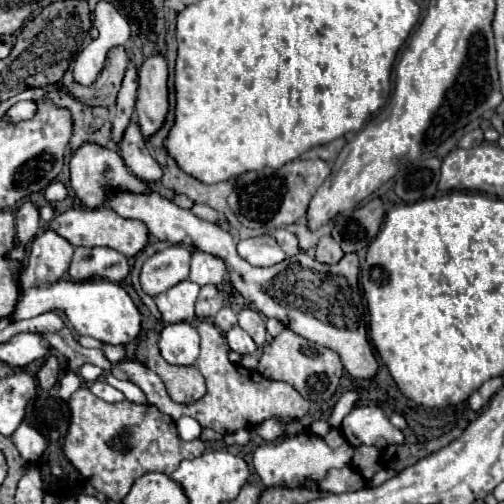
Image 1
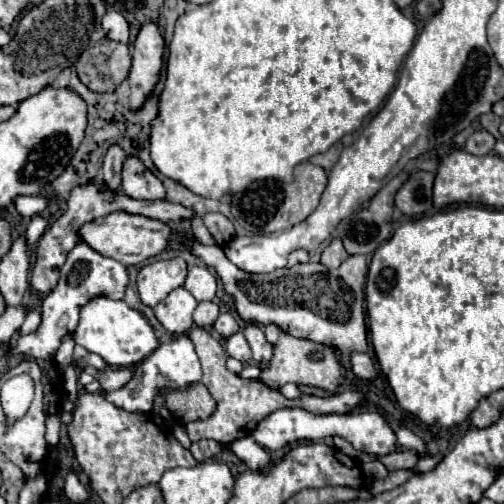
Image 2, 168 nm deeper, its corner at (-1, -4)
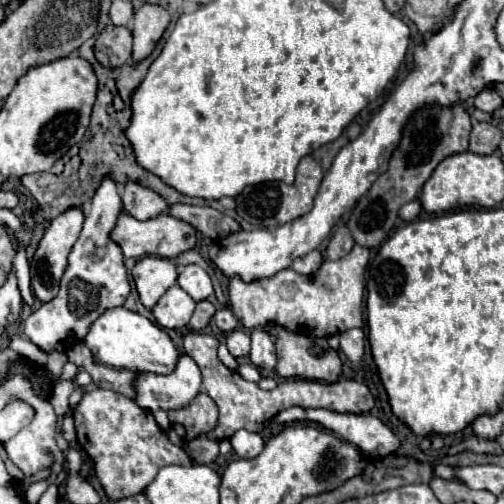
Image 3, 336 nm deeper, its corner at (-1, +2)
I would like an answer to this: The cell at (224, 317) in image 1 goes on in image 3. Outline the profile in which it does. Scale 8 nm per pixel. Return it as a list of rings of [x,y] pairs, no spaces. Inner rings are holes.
[[[221,308],[221,310],[215,314],[215,324],[217,324],[219,330],[223,330],[223,332],[231,332],[231,330],[237,328],[239,322],[237,322],[237,318],[231,314],[229,308]]]

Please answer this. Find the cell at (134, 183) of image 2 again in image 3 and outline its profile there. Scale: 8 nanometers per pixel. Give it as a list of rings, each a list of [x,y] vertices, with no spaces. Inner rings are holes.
[[[137,182],[125,184],[125,188],[121,192],[121,200],[123,200],[123,210],[137,220],[157,218],[159,214],[169,210],[167,202],[159,194],[139,186]]]

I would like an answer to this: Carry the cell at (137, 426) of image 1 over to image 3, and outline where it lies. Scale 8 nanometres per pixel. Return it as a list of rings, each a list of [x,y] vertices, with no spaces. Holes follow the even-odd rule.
[[[103,388],[85,390],[75,408],[77,440],[95,462],[95,474],[111,500],[141,494],[155,478],[157,470],[169,464],[191,466],[183,448],[173,446],[167,434],[157,426],[149,410],[139,408],[133,400]]]

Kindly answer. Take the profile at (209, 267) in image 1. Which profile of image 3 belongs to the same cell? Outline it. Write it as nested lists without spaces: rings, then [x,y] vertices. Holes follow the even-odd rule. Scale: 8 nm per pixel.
[[[191,264],[191,266],[185,266],[183,272],[179,274],[177,278],[177,284],[195,300],[195,302],[201,302],[201,300],[207,300],[211,294],[213,294],[213,284],[211,284],[211,278],[209,274]]]

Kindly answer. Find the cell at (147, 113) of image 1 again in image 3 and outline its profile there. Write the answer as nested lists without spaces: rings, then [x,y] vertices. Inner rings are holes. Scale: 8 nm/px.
[[[143,4],[135,12],[133,22],[133,62],[139,62],[153,52],[157,40],[171,22],[171,14],[163,6]]]

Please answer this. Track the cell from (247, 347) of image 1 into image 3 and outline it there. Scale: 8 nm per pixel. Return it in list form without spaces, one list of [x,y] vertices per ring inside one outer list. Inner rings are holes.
[[[233,330],[227,334],[227,348],[235,358],[249,354],[249,334],[245,330]]]

